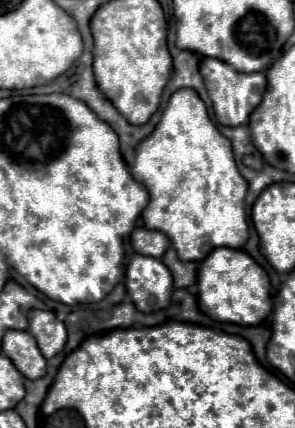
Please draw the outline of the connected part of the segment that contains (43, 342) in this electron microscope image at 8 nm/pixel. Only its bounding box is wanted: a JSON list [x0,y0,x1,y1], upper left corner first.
[29,310,67,358]

